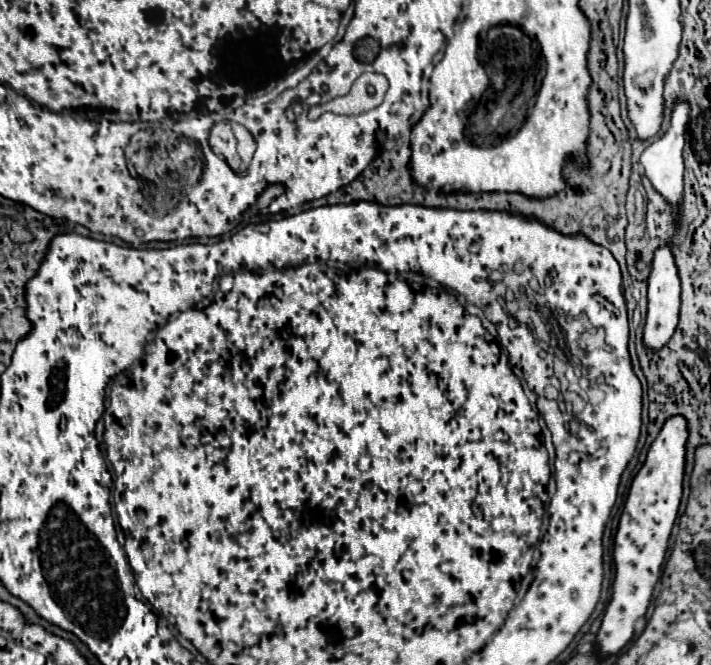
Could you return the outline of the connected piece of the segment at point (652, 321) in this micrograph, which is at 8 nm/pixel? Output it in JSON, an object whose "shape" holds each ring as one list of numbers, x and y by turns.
{"shape":[[670,244,656,248,652,258,652,270,648,276,648,314,644,324,644,344,648,348,662,348,674,334,678,324,678,310,680,310,680,276,674,262,674,254]]}

